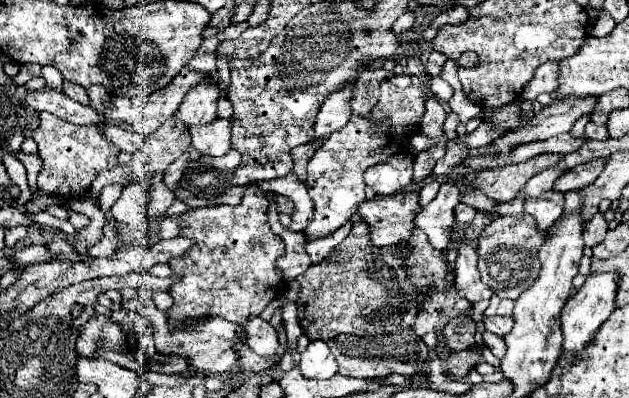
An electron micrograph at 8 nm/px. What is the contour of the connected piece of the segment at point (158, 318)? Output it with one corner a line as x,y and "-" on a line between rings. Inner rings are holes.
137,297
135,309
137,309
139,315
143,315
153,325
153,331
155,331
155,349
157,351
161,351
165,355
187,357
187,359
191,359
191,365
195,365
197,369
201,369
205,373
225,373
225,371
229,371
239,361
235,345
241,343
241,339
239,339
241,327
237,323
229,323
225,319
207,319
207,321
195,325
195,329
185,329
185,331
171,333
167,329
165,313
159,311
153,305
153,301
143,301
141,297

